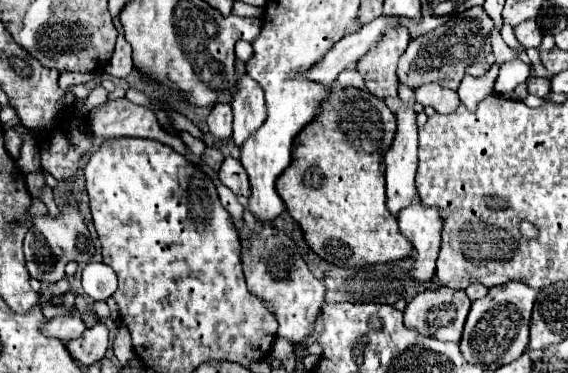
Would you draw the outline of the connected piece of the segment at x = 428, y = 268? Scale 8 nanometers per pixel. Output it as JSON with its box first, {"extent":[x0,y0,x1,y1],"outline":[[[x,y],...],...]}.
{"extent":[398,199,442,281],"outline":[[[416,199],[412,205],[398,213],[398,225],[404,237],[414,245],[414,265],[410,275],[416,281],[428,281],[434,277],[434,267],[440,251],[440,229],[442,229],[440,209],[432,209]]]}

